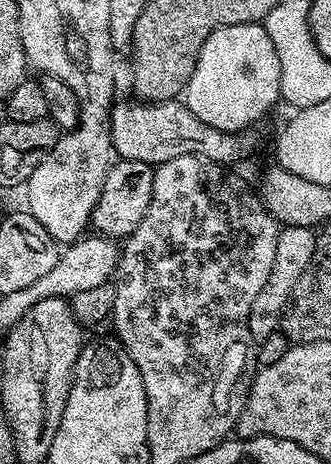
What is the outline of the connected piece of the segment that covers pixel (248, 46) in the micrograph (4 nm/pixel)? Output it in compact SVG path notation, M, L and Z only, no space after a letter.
M248 22L224 26L211 36L207 44L199 48L199 60L195 72L191 72L185 85L185 106L203 124L211 124L226 132L245 132L252 122L257 122L281 97L280 70L275 45L265 31L264 25Z

